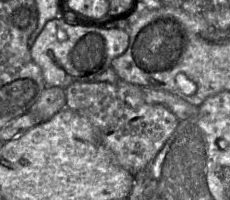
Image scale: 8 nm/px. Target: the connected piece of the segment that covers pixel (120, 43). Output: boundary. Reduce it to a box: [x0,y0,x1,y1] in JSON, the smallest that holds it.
[30,16,129,89]

